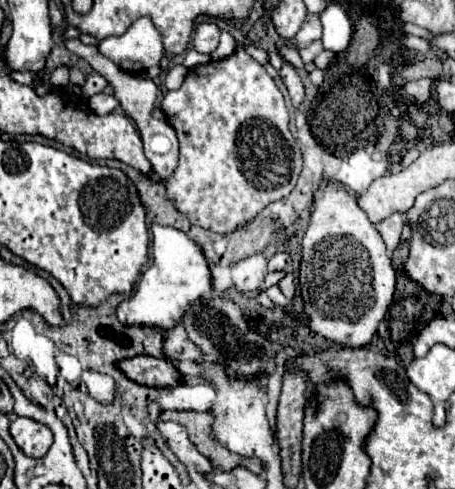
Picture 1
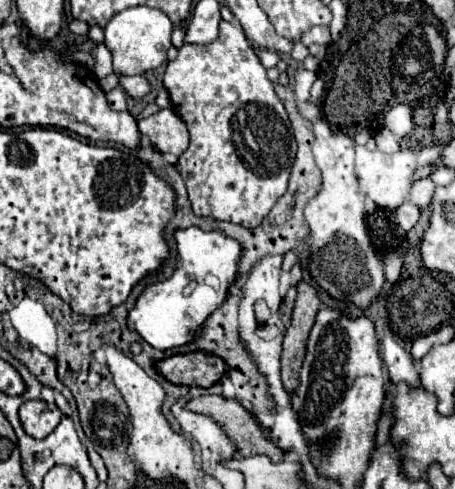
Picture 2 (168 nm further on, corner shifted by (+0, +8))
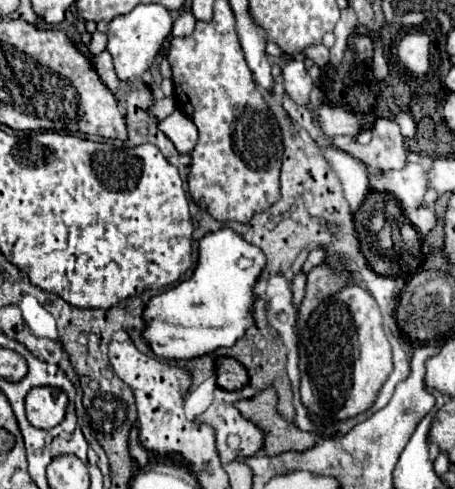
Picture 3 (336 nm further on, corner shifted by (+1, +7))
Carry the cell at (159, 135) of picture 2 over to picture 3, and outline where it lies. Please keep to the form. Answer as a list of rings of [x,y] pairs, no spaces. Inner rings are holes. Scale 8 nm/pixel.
[[[172,113],[158,123],[158,129],[174,143],[178,153],[190,153],[198,141],[196,127],[182,113]]]

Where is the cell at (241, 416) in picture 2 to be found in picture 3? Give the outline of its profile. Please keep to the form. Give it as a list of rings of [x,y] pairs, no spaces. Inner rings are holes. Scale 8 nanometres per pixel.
[[[264,389],[252,399],[236,401],[234,407],[264,433],[262,451],[266,455],[280,455],[286,451],[306,451],[314,445],[316,433],[296,429],[276,413],[276,391]]]

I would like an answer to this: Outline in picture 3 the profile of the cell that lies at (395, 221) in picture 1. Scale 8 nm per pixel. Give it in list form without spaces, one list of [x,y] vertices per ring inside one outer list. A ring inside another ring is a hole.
[[[416,207],[412,211],[406,211],[406,219],[420,235],[426,235],[436,225],[436,215],[428,207]]]

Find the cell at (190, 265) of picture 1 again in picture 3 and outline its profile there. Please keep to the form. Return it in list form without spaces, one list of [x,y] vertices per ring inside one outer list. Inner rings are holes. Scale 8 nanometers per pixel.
[[[230,227],[206,233],[198,239],[198,267],[192,277],[148,301],[142,337],[164,359],[192,359],[218,347],[232,347],[252,325],[252,289],[264,265],[264,253]]]

